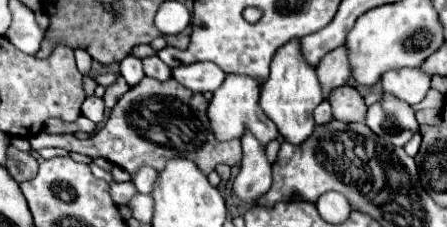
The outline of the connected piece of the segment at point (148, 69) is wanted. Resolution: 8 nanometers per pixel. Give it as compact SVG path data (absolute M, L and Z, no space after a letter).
M156 55L154 57L146 57L142 63L144 63L144 73L148 77L152 77L152 79L166 81L166 79L172 77L172 69L166 63L162 63L162 59L156 57Z

